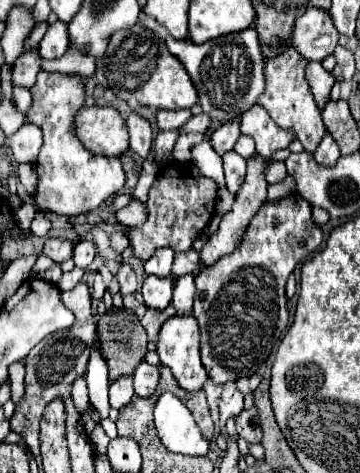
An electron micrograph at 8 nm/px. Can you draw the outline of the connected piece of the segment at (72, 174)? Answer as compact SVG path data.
M48 73L38 75L36 85L30 89L34 105L28 111L28 121L36 123L44 131L44 145L38 155L38 189L36 203L40 211L60 213L66 217L82 215L98 209L108 197L116 195L124 185L124 169L120 157L102 157L92 155L82 147L74 133L74 111L86 105L84 83L74 75Z

